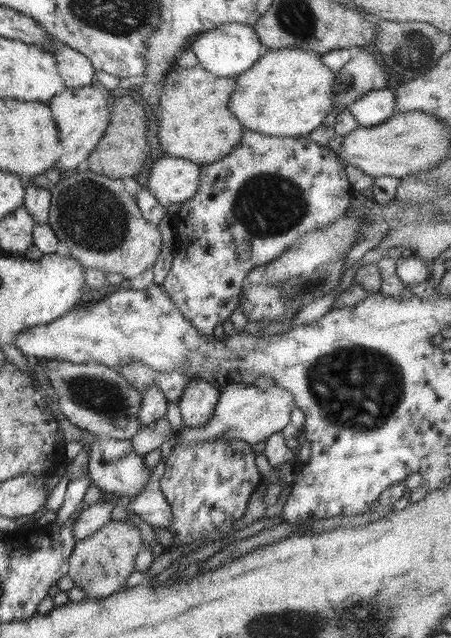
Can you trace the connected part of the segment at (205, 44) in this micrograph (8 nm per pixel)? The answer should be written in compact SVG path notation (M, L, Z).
M224 23L213 31L205 31L187 47L193 50L199 65L209 73L217 77L233 78L253 67L253 64L269 50L268 47L262 45L250 25L240 23Z

